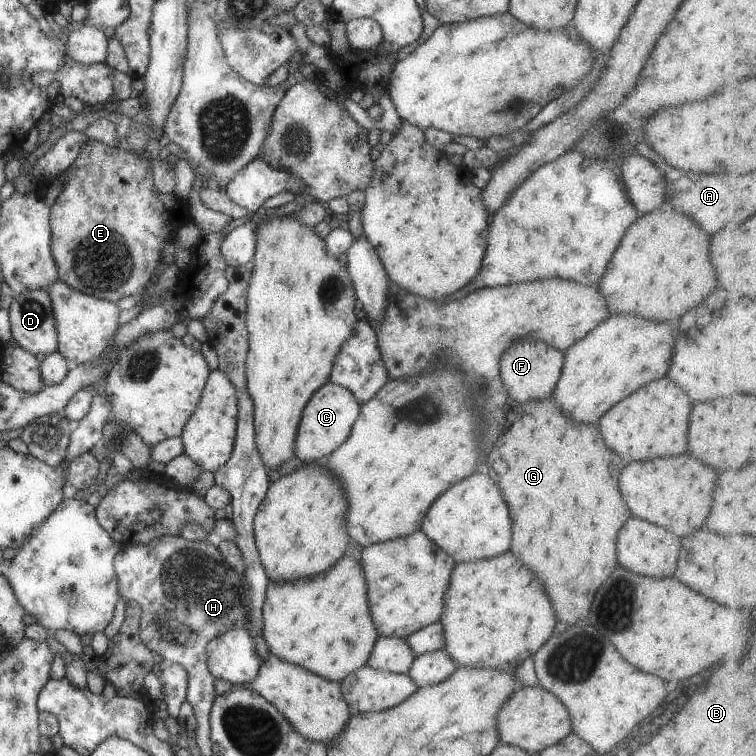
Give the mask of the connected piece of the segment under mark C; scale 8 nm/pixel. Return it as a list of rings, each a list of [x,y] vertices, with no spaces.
[[[326,381],[311,394],[311,398],[301,412],[297,434],[295,434],[295,446],[293,446],[295,457],[303,462],[316,463],[333,452],[349,436],[351,426],[359,414],[359,408],[360,403],[349,390]]]

